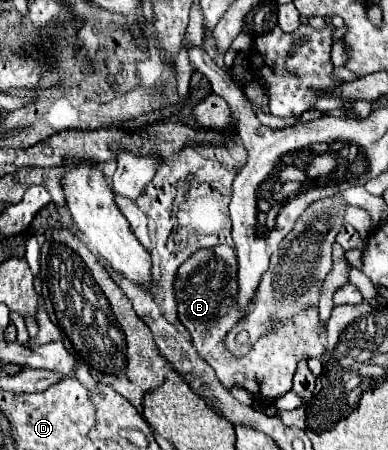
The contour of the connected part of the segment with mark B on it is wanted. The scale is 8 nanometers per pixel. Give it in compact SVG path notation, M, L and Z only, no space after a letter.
M221 244L215 248L195 252L179 268L177 280L175 280L179 320L189 330L191 342L199 352L199 356L215 368L215 374L225 388L241 386L253 392L257 398L275 400L291 390L293 374L299 360L321 356L325 352L325 338L323 338L325 326L319 322L317 310L305 310L299 316L283 322L271 334L259 338L245 356L241 358L231 356L223 346L223 338L239 320L245 318L245 312L237 310L237 298L235 298L237 274L235 272L237 272L237 258L231 246Z

